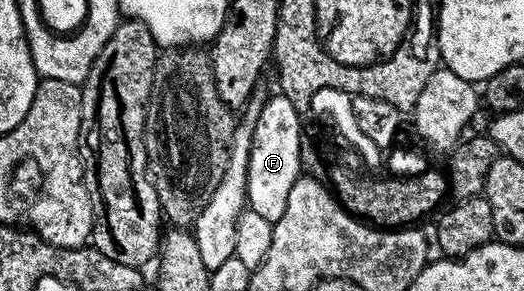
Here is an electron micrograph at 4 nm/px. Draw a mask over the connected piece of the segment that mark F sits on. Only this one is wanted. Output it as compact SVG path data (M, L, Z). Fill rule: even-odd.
M281 95L269 96L258 115L252 129L252 146L248 160L248 200L247 208L262 218L276 222L286 211L286 199L290 199L290 187L302 175L300 168L301 114L294 109L290 99Z

